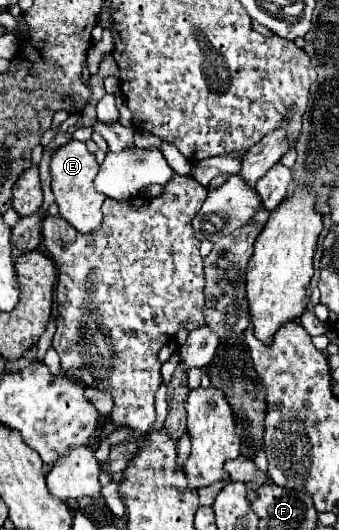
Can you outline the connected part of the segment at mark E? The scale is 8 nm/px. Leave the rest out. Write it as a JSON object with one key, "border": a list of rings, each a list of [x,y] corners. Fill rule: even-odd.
{"border":[[[72,140],[64,146],[60,146],[56,152],[52,152],[50,158],[50,176],[52,176],[52,192],[54,200],[58,204],[60,216],[66,218],[78,232],[94,232],[102,222],[102,202],[104,194],[96,192],[94,178],[98,174],[96,158],[88,152],[84,142]]]}

